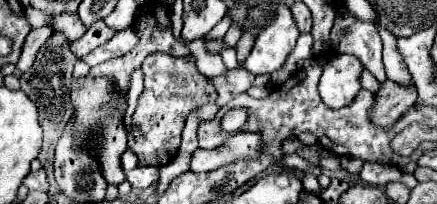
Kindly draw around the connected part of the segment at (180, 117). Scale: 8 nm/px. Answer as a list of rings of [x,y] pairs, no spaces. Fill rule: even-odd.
[[[154,53],[144,59],[144,91],[138,99],[132,115],[132,133],[128,147],[138,155],[140,165],[160,167],[174,159],[180,147],[180,135],[188,113],[204,103],[216,101],[216,89],[198,73],[192,57],[172,57],[166,53]]]

